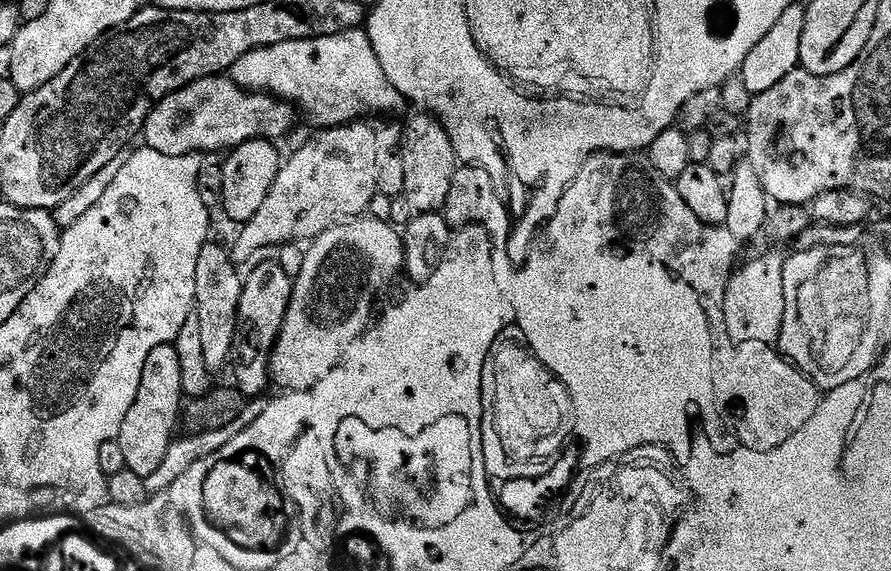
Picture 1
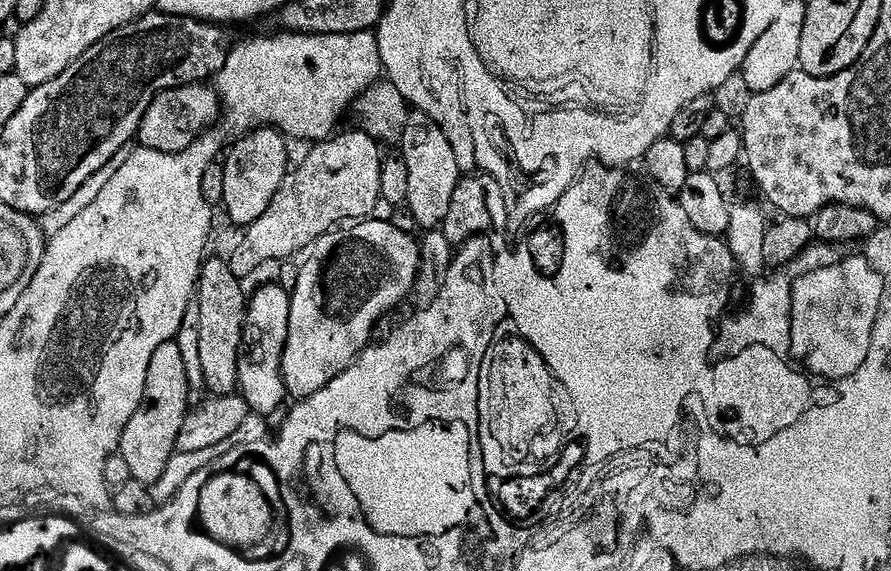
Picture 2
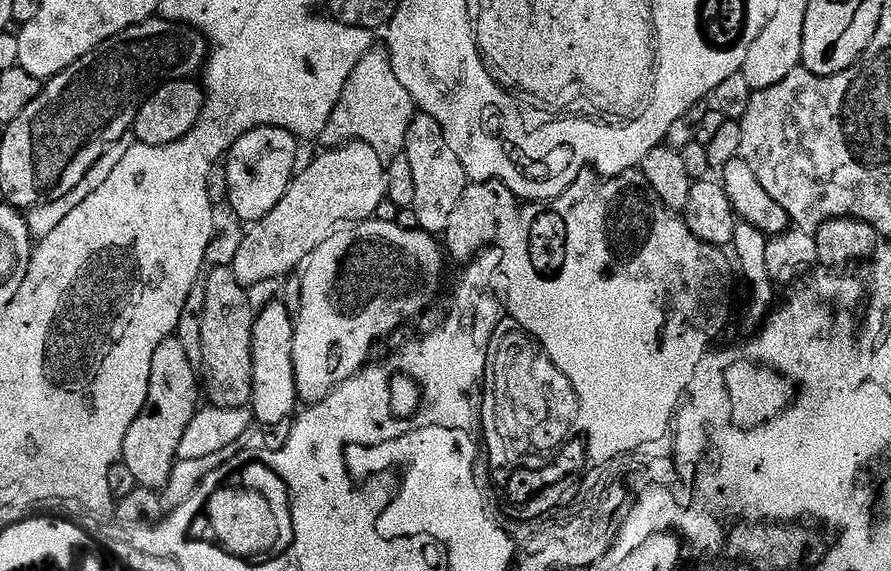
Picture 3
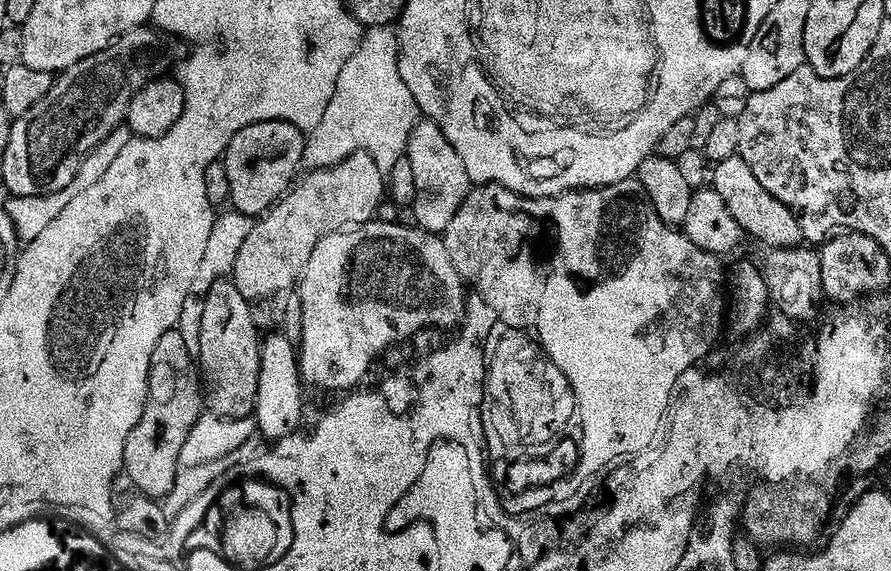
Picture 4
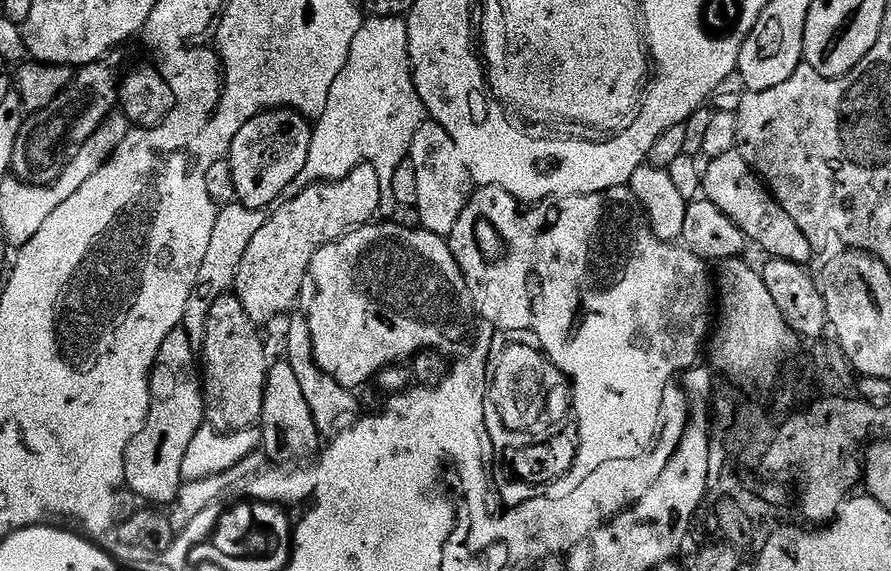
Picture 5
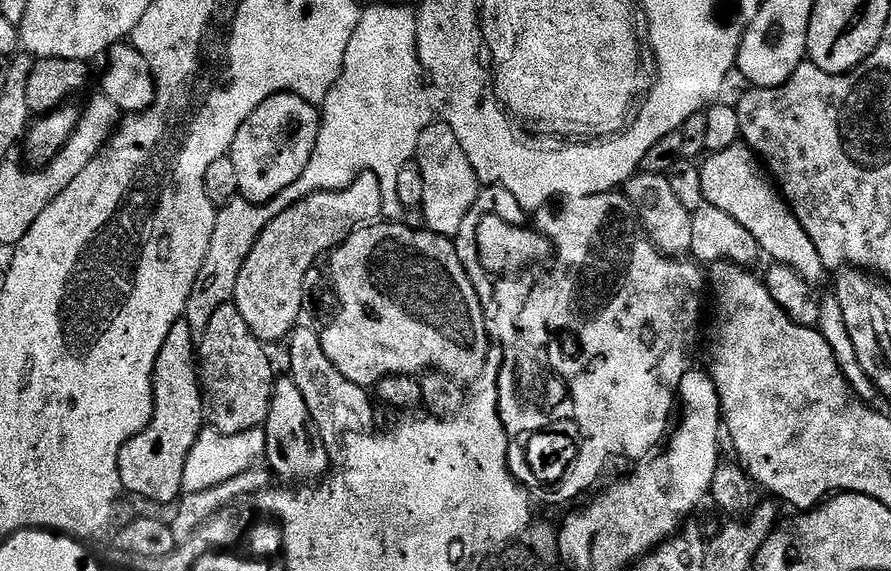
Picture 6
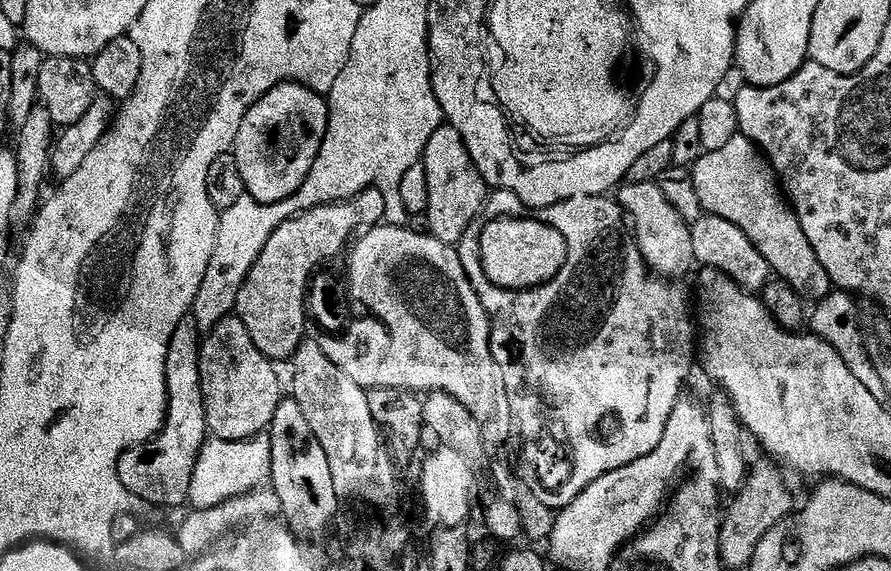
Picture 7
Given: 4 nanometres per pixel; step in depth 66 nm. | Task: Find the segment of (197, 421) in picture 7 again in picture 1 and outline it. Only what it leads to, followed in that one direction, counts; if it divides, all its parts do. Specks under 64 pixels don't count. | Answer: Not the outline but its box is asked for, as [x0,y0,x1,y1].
[120,343,186,477]

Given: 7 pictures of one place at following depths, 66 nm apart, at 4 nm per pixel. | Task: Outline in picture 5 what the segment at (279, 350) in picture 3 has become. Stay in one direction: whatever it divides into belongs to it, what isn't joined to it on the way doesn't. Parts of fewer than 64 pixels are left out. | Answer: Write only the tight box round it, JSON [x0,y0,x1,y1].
[258,358,322,462]

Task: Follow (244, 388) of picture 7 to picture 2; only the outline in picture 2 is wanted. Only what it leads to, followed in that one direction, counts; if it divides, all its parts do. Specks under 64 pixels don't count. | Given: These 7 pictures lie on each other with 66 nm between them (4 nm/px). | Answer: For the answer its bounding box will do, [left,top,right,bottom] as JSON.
[198,259,248,396]

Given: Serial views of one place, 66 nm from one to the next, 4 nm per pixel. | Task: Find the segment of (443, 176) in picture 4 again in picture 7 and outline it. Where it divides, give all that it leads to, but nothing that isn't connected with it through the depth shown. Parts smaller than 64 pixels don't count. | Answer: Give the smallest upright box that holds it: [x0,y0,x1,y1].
[422,126,488,245]

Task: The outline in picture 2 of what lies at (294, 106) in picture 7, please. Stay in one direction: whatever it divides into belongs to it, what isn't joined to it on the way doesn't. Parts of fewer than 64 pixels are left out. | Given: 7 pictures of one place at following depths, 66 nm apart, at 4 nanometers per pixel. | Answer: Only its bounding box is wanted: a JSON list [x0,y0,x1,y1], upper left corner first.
[222,126,290,226]

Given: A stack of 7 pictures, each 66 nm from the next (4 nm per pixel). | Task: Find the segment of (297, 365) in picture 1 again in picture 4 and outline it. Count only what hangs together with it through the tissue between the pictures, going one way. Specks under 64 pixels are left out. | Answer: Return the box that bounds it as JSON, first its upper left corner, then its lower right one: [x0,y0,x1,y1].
[298,222,468,393]

